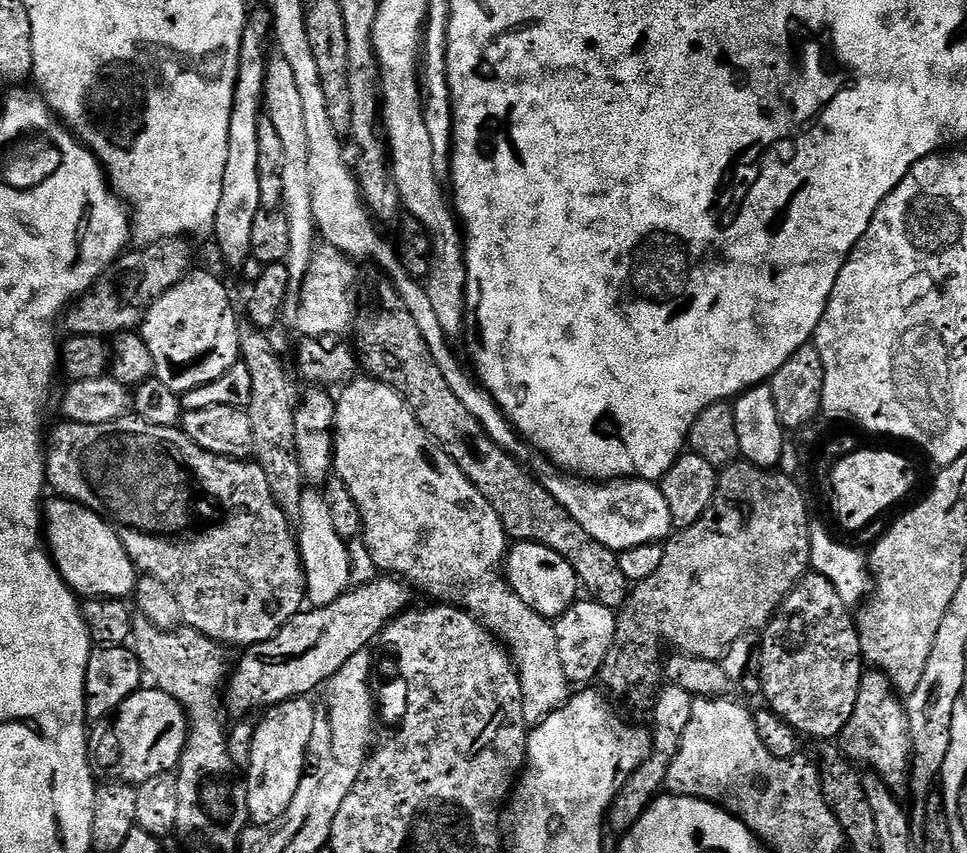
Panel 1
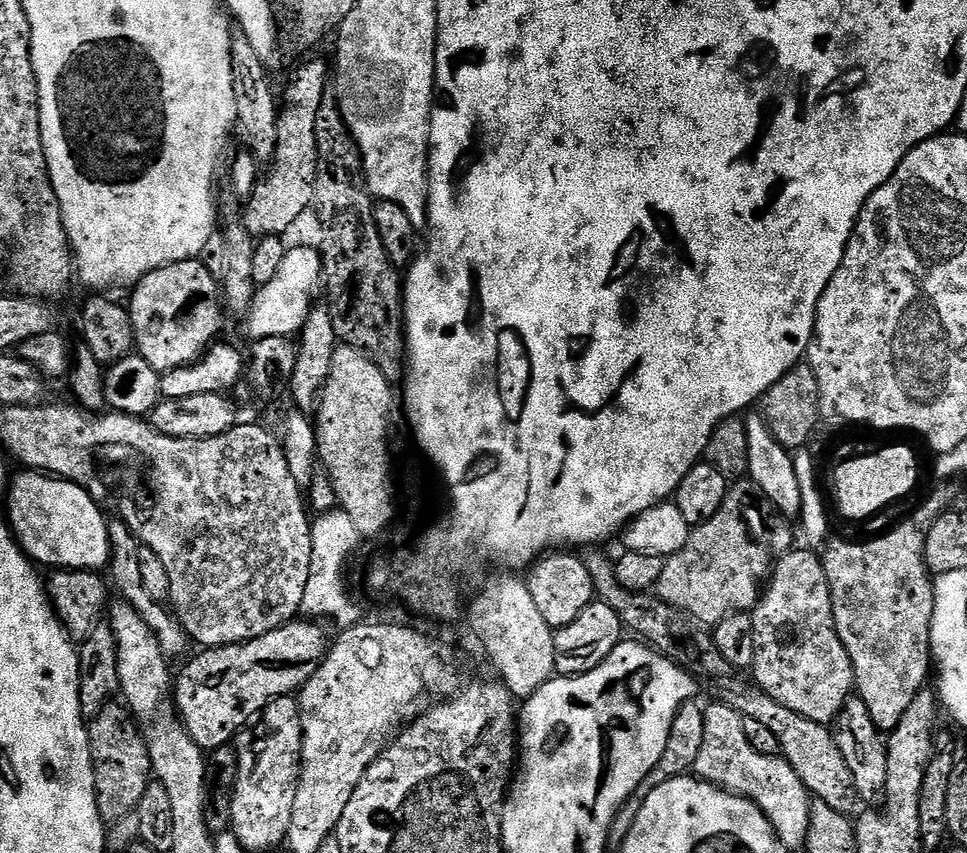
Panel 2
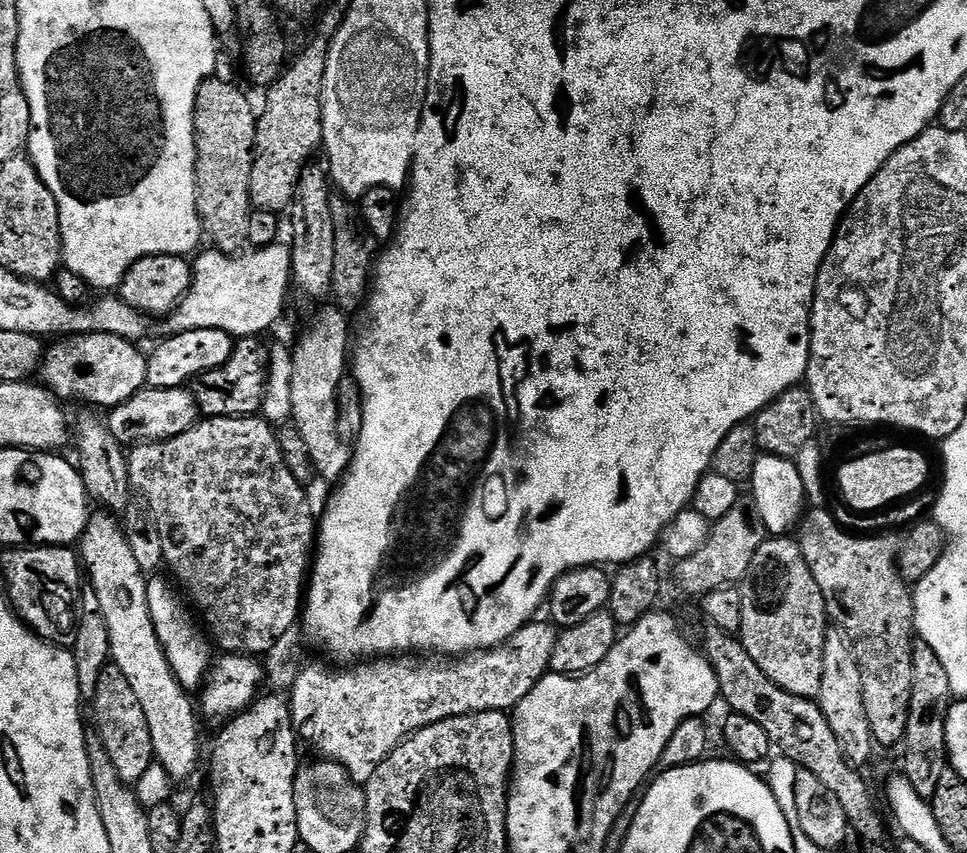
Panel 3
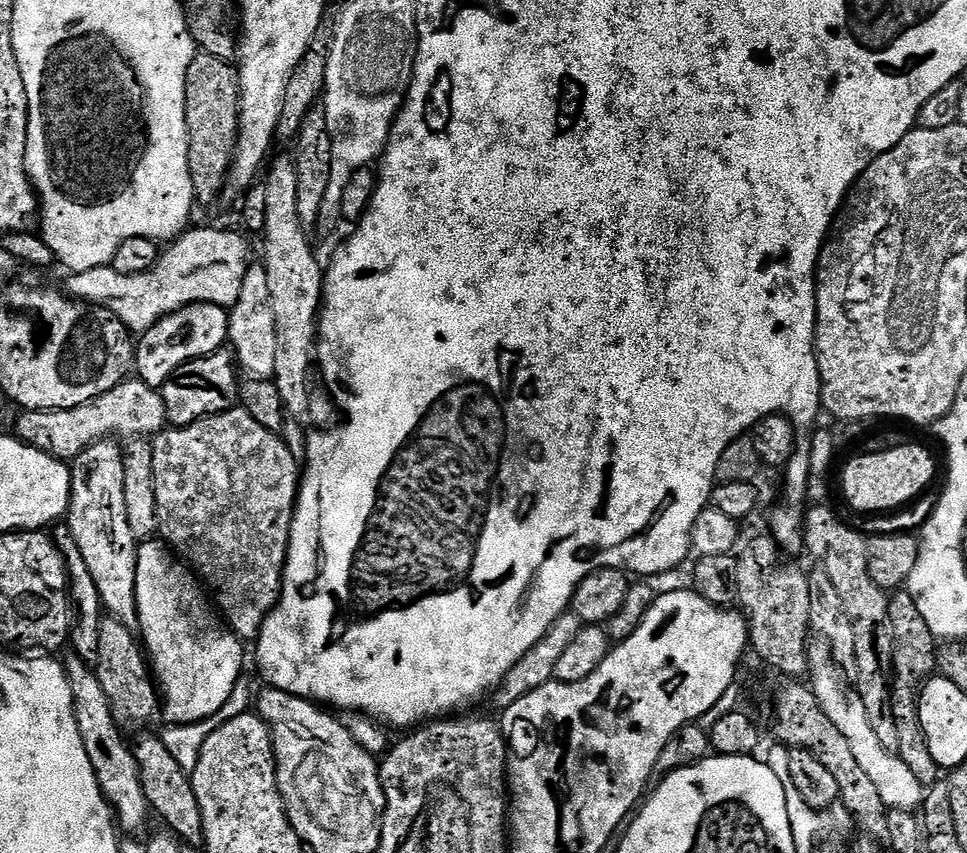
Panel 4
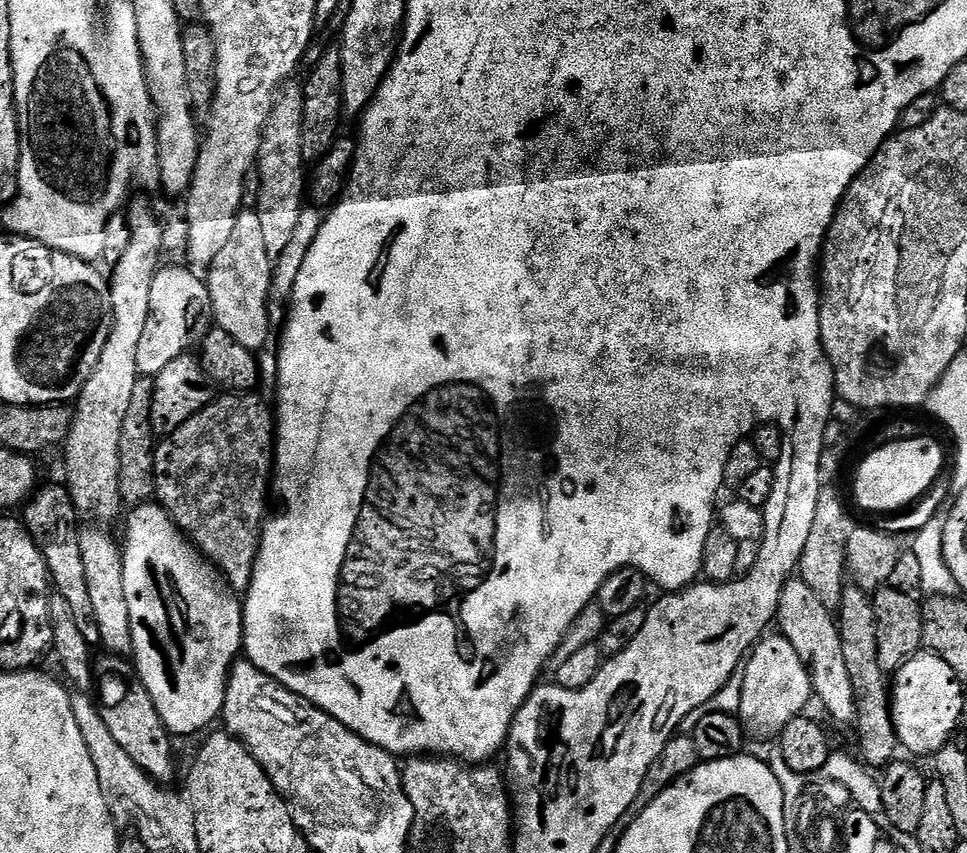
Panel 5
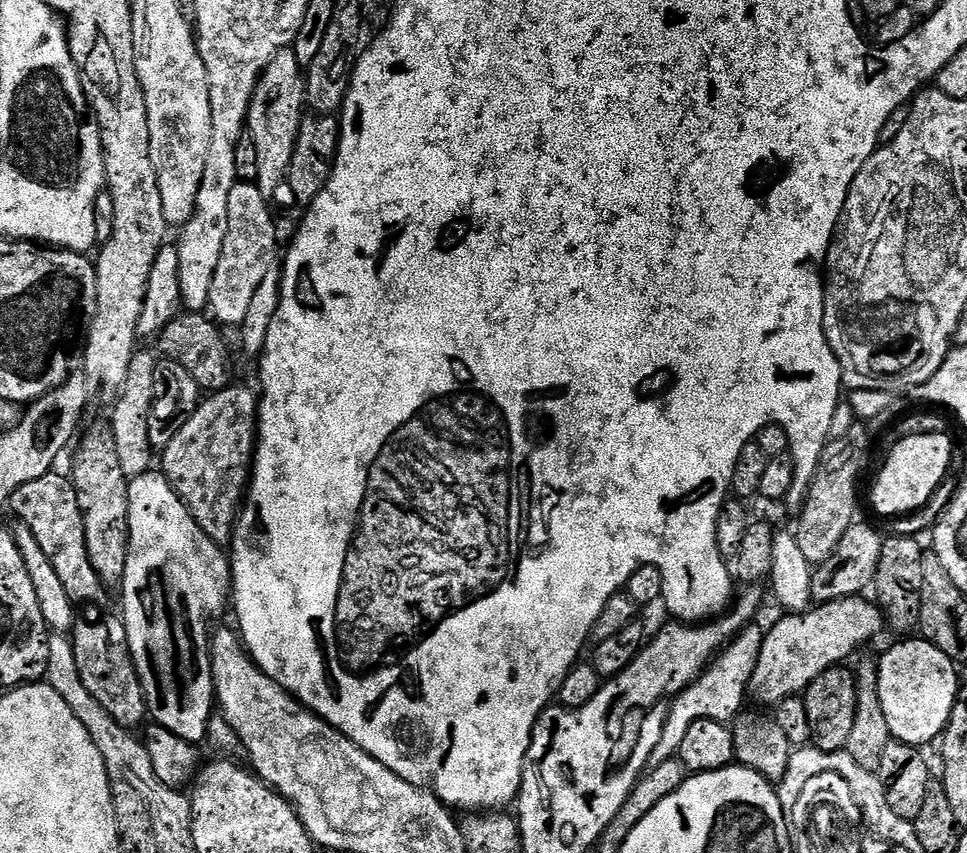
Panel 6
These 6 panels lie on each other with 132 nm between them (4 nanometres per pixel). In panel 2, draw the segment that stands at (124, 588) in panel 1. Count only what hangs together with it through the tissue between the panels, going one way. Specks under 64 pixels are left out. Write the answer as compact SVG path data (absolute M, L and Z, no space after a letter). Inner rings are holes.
M20 470L10 480L6 515L17 544L37 565L49 564L52 570L100 572L109 567L112 547L105 511L82 486L59 476L35 470Z

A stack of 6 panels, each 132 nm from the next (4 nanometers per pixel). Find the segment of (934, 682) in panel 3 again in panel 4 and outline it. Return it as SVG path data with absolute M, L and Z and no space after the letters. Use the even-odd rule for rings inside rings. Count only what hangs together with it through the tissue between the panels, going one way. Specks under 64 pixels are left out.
M896 590L889 595L888 613L890 614L890 630L892 631L892 670L890 687L892 689L892 717L898 729L898 750L896 755L906 762L906 767L925 786L937 783L941 768L934 762L934 754L930 754L930 746L926 746L926 738L920 726L920 690L921 685L937 671L936 653L938 641L935 634L926 626L922 614L918 614L918 606L914 606L914 598L906 590Z

